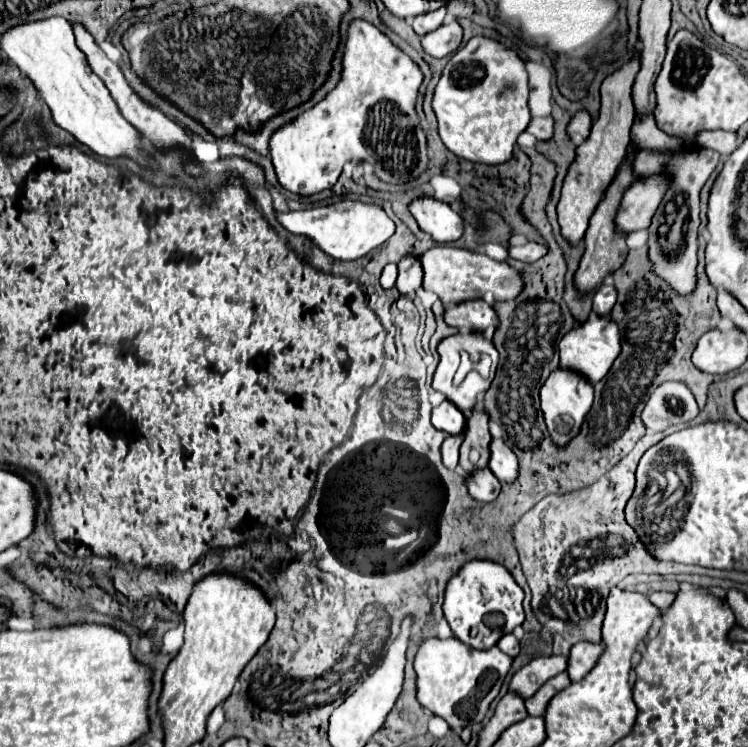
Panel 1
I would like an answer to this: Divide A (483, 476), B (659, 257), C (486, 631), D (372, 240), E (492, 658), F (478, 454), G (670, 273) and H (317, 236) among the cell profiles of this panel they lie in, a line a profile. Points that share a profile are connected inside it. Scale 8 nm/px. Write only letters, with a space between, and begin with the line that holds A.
A
B G
C
D H
E
F

